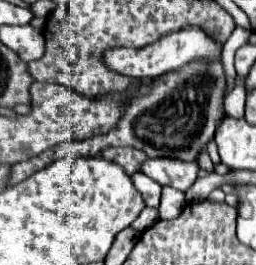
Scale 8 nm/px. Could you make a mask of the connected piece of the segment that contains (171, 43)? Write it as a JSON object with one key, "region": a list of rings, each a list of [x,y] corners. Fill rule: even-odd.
{"region":[[[188,26],[180,32],[174,32],[174,34],[168,34],[166,38],[160,38],[156,44],[152,46],[146,46],[146,48],[114,48],[114,50],[108,50],[104,54],[104,60],[106,64],[116,70],[118,74],[124,74],[124,76],[134,76],[134,78],[140,78],[140,76],[148,76],[148,78],[154,78],[154,76],[160,76],[160,74],[166,74],[170,70],[176,70],[184,64],[188,64],[190,60],[194,58],[204,58],[204,60],[216,60],[218,54],[222,52],[222,44],[212,40],[204,30],[200,30],[198,26]]]}

